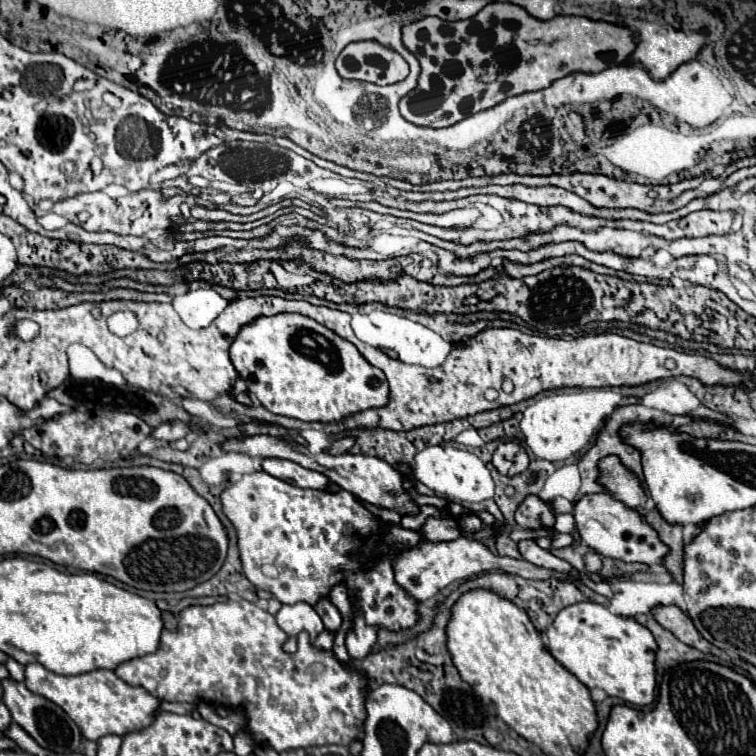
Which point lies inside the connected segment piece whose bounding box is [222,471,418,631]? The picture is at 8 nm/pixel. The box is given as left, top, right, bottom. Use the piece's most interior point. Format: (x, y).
(311, 537)

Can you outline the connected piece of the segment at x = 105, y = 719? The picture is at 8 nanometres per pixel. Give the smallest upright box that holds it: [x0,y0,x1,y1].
[24,663,158,741]

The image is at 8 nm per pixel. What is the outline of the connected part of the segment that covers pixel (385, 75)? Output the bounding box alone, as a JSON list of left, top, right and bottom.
[336,41,408,85]

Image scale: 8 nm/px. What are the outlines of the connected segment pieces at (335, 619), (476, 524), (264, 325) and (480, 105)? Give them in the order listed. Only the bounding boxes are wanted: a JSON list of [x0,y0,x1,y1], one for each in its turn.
[[314,599,342,631],[458,515,484,533],[230,313,388,421],[400,3,636,127]]

